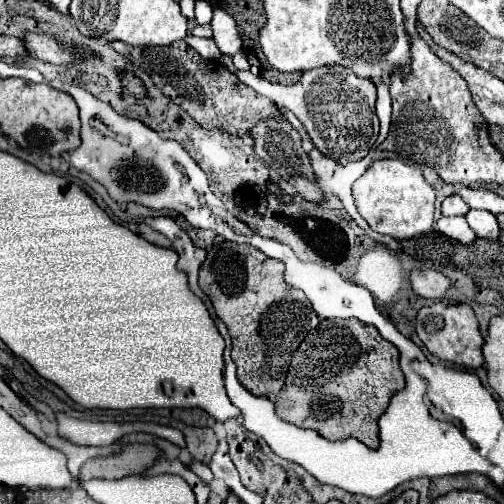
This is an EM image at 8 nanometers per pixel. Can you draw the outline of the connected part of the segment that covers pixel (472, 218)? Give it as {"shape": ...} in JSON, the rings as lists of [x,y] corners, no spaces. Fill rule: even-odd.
{"shape":[[[468,211],[466,221],[472,229],[476,229],[476,235],[482,239],[492,239],[496,241],[500,237],[500,229],[498,229],[498,221],[492,213],[488,211]]]}

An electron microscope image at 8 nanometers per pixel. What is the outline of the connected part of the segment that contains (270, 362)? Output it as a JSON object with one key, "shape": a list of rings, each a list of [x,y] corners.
{"shape":[[[222,241],[208,251],[208,257],[200,267],[200,287],[210,297],[216,315],[228,327],[232,337],[232,361],[238,369],[238,381],[254,395],[278,395],[284,385],[292,355],[306,339],[308,332],[315,329],[320,321],[306,295],[284,281],[284,263],[266,257],[254,247]]]}

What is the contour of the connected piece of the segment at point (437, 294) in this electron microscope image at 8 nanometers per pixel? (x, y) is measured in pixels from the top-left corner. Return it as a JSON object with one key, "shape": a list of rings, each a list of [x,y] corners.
{"shape":[[[414,269],[410,283],[412,289],[424,299],[444,299],[446,291],[452,287],[452,281],[434,269]]]}

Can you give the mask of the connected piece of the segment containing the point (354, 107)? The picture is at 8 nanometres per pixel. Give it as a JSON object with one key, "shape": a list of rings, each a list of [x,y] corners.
{"shape":[[[222,55],[220,61],[230,67],[236,77],[252,87],[256,93],[272,99],[278,107],[290,109],[300,123],[306,127],[312,143],[320,153],[326,157],[334,159],[340,165],[360,161],[368,155],[370,147],[374,145],[378,137],[378,117],[376,117],[376,87],[370,79],[358,77],[352,71],[340,67],[340,65],[328,65],[328,67],[318,67],[312,71],[306,71],[302,79],[296,85],[284,87],[266,81],[260,75],[254,75],[252,71],[238,71],[232,63],[230,55]]]}

